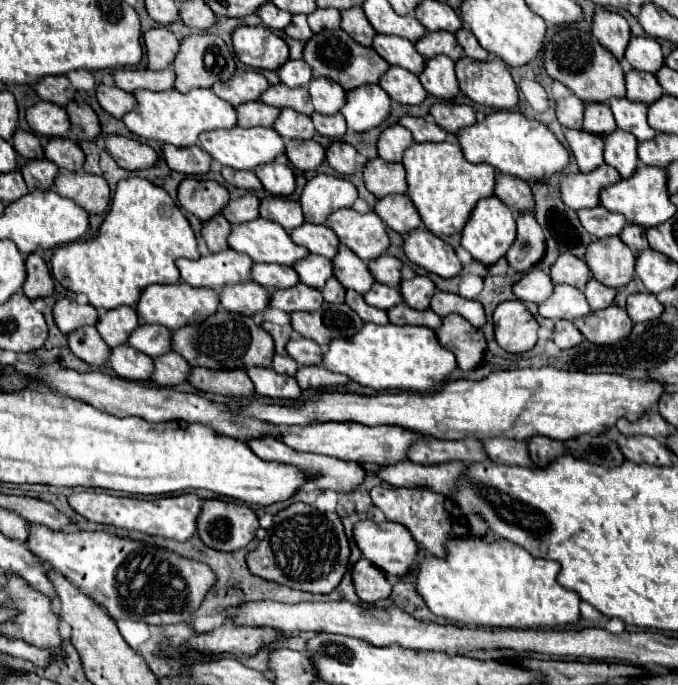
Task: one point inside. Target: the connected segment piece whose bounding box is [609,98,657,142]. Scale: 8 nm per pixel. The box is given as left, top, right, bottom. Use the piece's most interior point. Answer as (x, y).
(630, 116)

